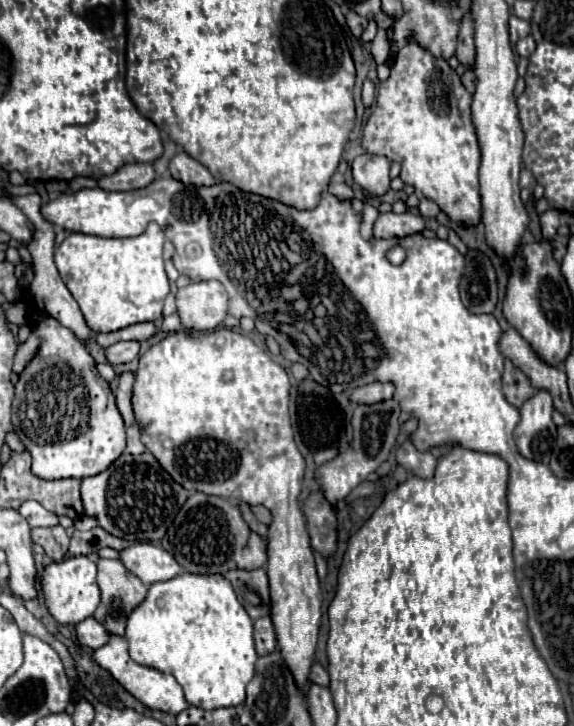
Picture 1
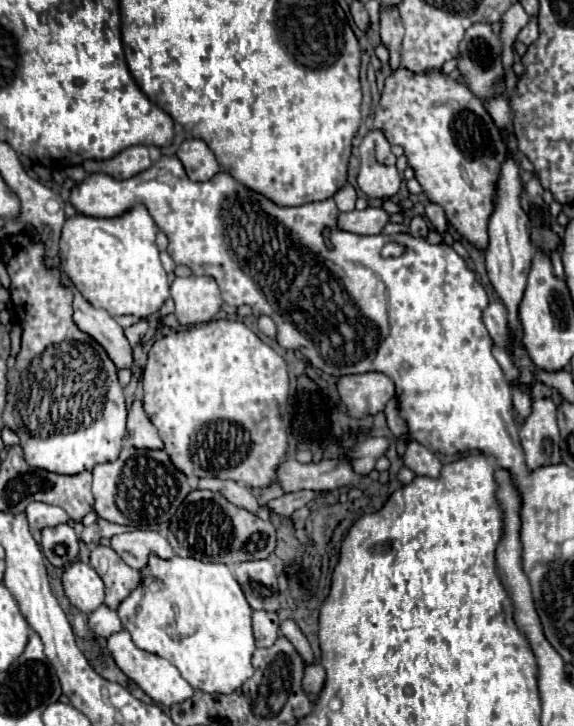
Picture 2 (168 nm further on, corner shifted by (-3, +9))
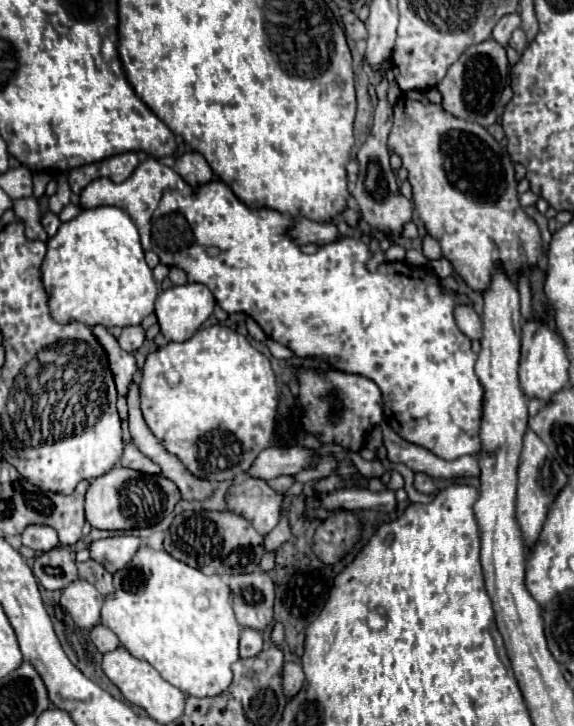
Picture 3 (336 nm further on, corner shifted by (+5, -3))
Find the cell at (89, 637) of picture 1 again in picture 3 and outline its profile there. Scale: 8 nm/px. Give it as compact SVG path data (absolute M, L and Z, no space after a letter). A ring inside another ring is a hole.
M98 624L98 626L94 626L90 630L90 638L92 638L94 646L98 648L98 652L102 652L102 654L112 652L112 650L116 650L120 646L120 640L116 638L116 634L112 630L104 628L102 624Z

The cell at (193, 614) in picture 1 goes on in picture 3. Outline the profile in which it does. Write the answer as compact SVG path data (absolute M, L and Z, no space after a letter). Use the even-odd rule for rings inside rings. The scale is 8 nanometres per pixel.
M140 546L138 552L134 554L132 562L130 562L126 568L114 572L114 594L110 594L110 596L104 598L102 624L104 624L106 628L110 628L110 630L118 636L120 644L122 644L132 656L150 662L150 664L162 674L164 680L168 680L172 686L180 688L186 696L198 696L198 698L216 696L218 692L224 692L224 690L230 686L230 680L232 680L232 670L230 670L230 666L240 658L240 656L238 656L238 640L240 640L242 626L236 622L232 604L230 604L230 588L228 588L226 580L224 580L222 576L218 576L218 574L210 574L210 576L208 576L208 574L202 574L200 570L196 570L196 568L192 568L192 566L176 560L174 556L170 556L166 550L154 550L152 546Z

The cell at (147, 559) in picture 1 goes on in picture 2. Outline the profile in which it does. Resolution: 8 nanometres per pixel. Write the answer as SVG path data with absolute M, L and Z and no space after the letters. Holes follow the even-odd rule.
M150 526L136 528L132 532L114 536L112 548L128 566L132 566L134 570L144 570L148 566L150 554L162 560L170 560L174 556L174 550L161 534L161 529L151 529Z

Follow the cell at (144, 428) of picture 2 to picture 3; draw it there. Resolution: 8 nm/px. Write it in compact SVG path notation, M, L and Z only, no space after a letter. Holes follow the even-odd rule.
M130 442L130 444L124 446L124 456L122 456L120 464L122 464L122 466L128 466L128 468L132 468L132 470L144 472L144 474L160 474L160 468L158 468L150 458L146 458L146 456L136 448L134 442Z

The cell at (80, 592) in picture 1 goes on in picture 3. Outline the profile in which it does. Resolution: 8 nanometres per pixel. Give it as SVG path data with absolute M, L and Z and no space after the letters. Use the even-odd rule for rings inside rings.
M76 580L68 588L62 590L60 604L66 608L72 616L72 620L80 628L94 628L100 622L100 608L102 608L104 596L86 580Z

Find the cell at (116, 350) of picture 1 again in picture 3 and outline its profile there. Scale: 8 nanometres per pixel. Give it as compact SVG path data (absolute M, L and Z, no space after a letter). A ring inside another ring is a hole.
M126 326L122 328L122 336L118 338L122 350L134 352L144 344L144 328L142 326Z

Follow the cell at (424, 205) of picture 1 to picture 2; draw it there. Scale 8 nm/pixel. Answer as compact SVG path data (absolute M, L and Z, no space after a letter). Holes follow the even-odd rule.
M428 202L428 204L426 204L426 216L430 218L430 222L436 226L436 230L438 230L440 234L448 228L442 206L438 206L438 204L434 204L434 202Z

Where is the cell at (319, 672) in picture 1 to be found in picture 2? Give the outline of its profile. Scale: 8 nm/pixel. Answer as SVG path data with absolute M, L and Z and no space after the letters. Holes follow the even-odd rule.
M284 620L284 622L280 624L280 632L294 644L294 648L298 650L298 654L302 656L302 660L304 660L306 664L314 664L314 662L316 662L314 652L312 652L312 648L310 648L306 636L302 634L302 630L300 630L292 620Z

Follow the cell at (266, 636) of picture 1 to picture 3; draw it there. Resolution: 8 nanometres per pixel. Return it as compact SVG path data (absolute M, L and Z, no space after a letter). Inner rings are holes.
M244 628L242 636L240 636L240 656L242 658L256 656L262 650L262 644L264 644L264 640L262 640L260 632L254 632L252 628Z

